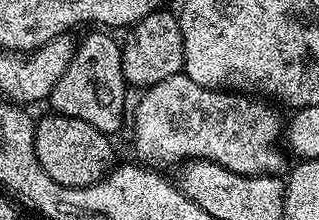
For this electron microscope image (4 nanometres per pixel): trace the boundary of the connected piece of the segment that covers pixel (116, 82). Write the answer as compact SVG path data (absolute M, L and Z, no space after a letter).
M91 30L78 45L74 58L69 62L69 70L61 74L61 82L51 89L49 104L61 116L81 118L97 130L108 134L123 124L123 107L127 104L129 85L123 78L123 49L120 41L114 40L107 30Z

